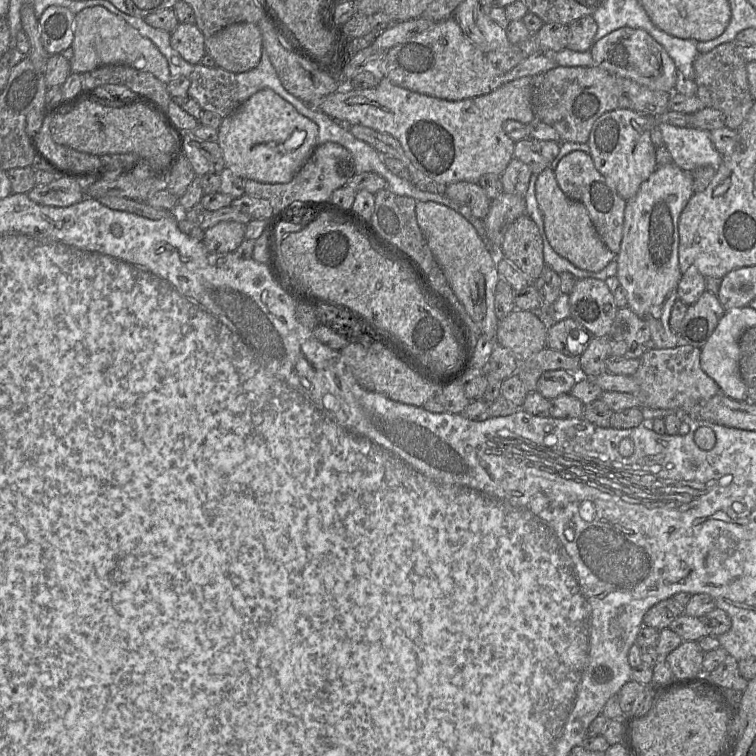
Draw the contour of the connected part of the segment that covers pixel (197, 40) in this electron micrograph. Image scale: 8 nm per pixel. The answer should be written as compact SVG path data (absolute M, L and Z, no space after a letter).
M179 23L170 34L170 45L192 65L200 64L205 55L205 36L195 24Z

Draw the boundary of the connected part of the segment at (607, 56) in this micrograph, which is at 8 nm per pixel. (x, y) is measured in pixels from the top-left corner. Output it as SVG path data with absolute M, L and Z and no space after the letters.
M619 28L594 42L589 51L594 65L618 78L633 80L653 90L675 92L678 69L664 47L645 30Z

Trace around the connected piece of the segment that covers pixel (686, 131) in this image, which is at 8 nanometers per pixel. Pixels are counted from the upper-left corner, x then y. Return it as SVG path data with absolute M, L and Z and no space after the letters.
M663 122L658 123L657 127L673 163L680 169L691 172L706 165L718 167L722 162L723 156L714 147L710 131L677 127Z

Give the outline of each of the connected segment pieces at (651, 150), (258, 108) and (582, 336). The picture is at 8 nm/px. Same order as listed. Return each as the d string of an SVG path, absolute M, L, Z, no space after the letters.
M618 108L600 116L590 131L587 144L594 165L625 201L637 194L641 184L658 167L655 146L651 140L653 120L650 117L630 109Z
M269 88L257 91L232 114L222 118L217 130L218 144L223 153L225 166L243 179L262 183L283 184L290 182L317 146L317 124L301 115L293 105Z
M568 317L548 324L546 347L568 356L580 357L593 338L588 330Z

